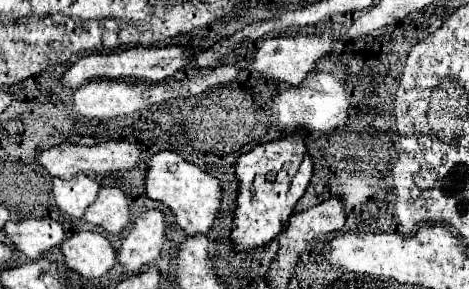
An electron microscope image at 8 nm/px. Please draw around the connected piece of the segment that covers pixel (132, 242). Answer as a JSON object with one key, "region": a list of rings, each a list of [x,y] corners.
{"region":[[[148,210],[140,214],[118,250],[118,262],[132,272],[152,264],[160,256],[166,242],[164,228],[166,216],[162,210]]]}

